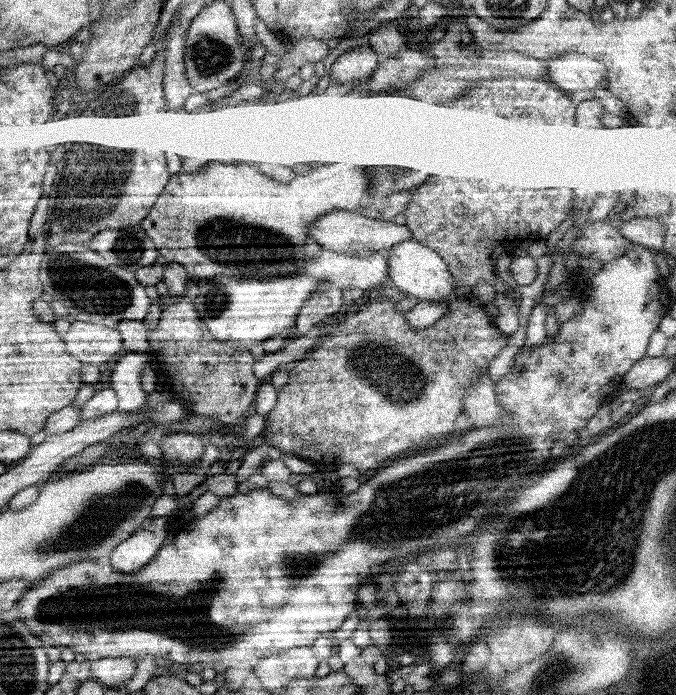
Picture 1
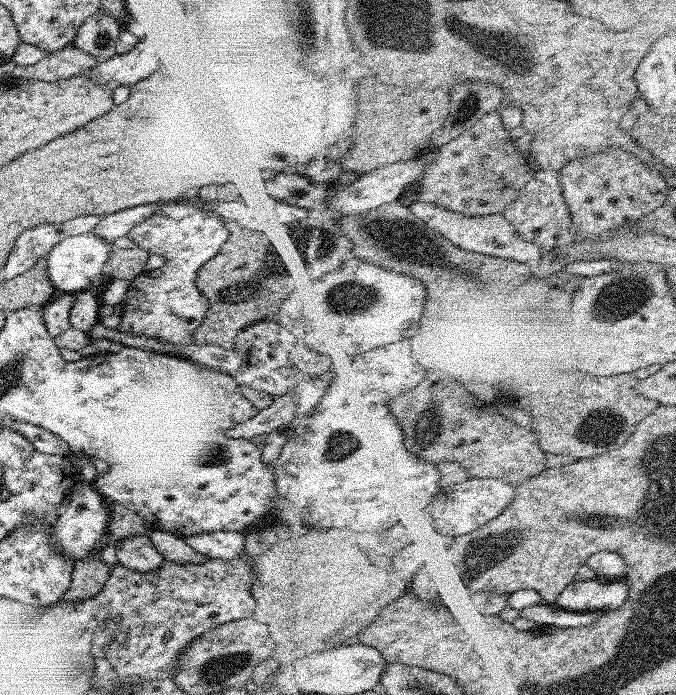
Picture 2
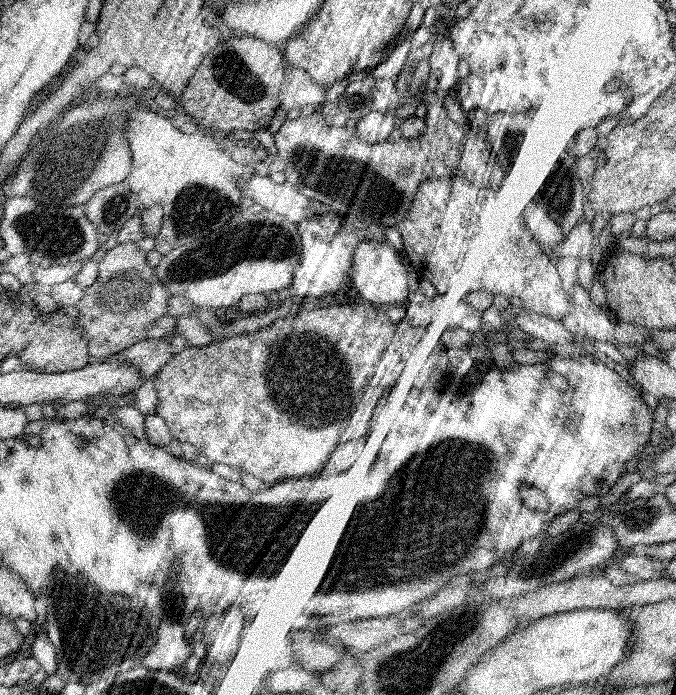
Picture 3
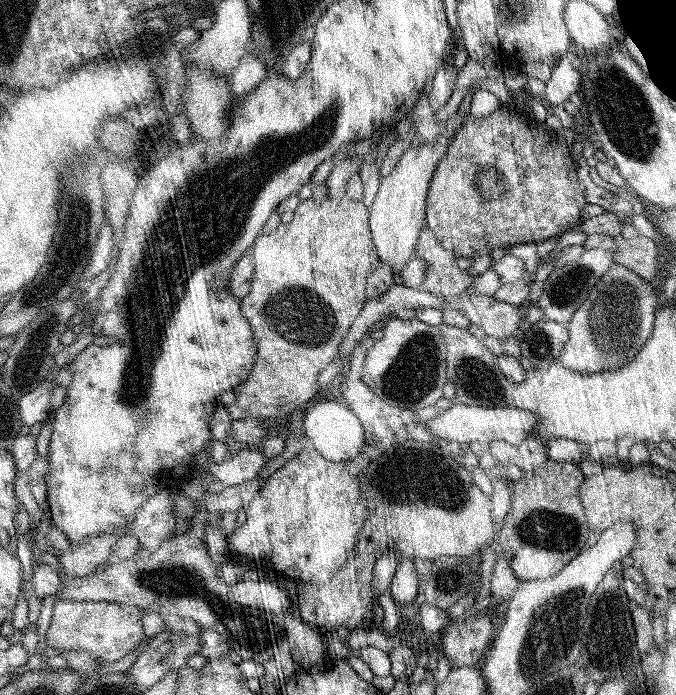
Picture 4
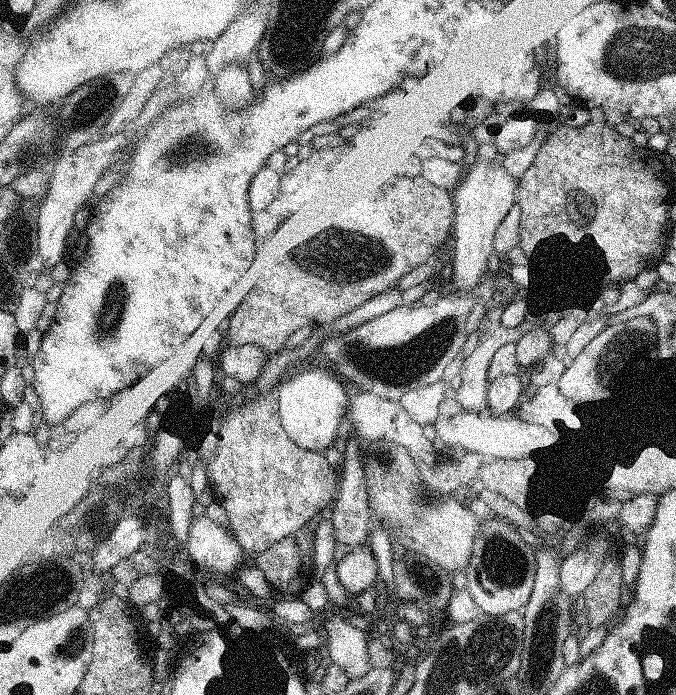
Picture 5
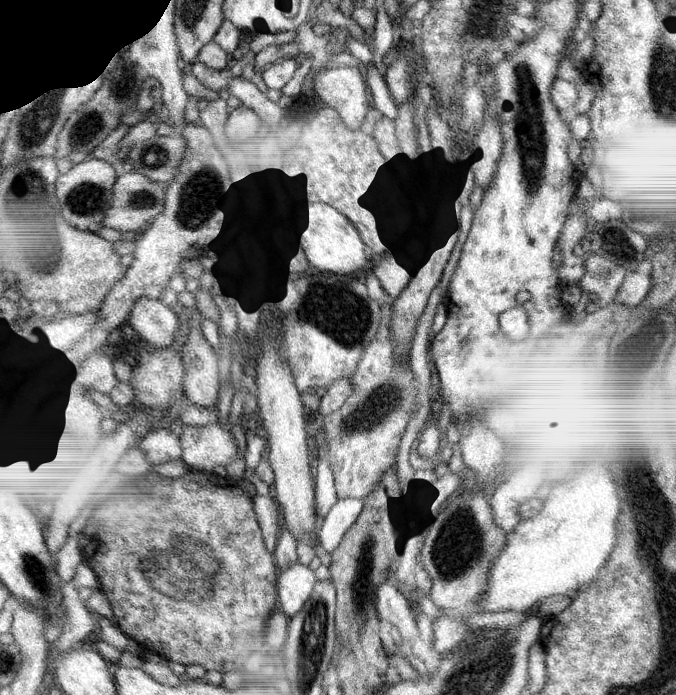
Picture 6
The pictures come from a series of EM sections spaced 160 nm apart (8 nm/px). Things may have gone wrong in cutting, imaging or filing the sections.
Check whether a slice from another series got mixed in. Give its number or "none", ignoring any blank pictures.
2

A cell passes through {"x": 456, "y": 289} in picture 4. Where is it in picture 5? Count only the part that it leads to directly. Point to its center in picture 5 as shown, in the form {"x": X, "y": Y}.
{"x": 531, "y": 346}

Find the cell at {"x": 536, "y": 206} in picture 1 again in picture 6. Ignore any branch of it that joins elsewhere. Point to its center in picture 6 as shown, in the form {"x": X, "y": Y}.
{"x": 330, "y": 165}

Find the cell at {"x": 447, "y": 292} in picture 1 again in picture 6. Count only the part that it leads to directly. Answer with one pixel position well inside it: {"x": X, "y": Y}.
{"x": 326, "y": 237}

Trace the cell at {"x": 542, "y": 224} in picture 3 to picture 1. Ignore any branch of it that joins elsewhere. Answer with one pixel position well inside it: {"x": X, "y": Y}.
{"x": 569, "y": 71}

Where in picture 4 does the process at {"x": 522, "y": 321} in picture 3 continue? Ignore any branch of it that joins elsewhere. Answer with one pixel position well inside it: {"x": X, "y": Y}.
{"x": 236, "y": 499}

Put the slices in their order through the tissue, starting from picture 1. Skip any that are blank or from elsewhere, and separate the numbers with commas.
1, 3, 4, 5, 6

